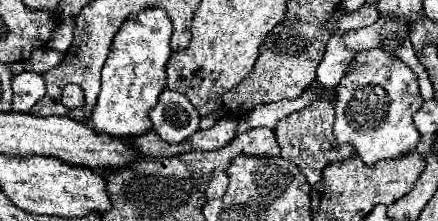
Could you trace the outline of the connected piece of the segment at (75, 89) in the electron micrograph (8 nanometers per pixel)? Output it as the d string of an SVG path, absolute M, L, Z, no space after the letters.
M66 85L60 101L62 101L62 105L66 109L82 109L86 105L86 101L84 101L84 89L80 89L78 85Z

